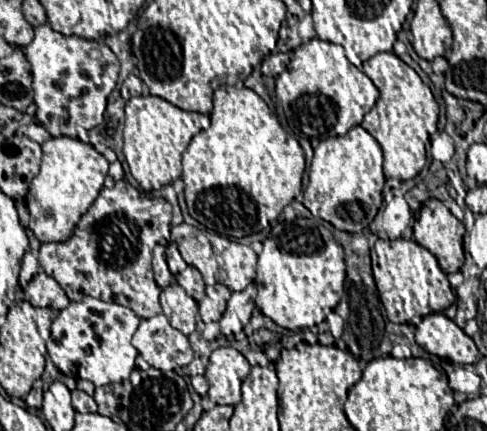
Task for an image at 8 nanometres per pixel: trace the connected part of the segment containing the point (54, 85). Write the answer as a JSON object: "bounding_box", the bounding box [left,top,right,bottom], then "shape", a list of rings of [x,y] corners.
{"bounding_box":[24,24,120,138],"shape":[[[42,24],[34,28],[34,40],[24,48],[24,54],[32,64],[34,102],[38,106],[36,120],[50,136],[76,138],[76,126],[90,130],[104,120],[108,96],[118,80],[120,62],[102,40],[62,36],[48,24]]]}

